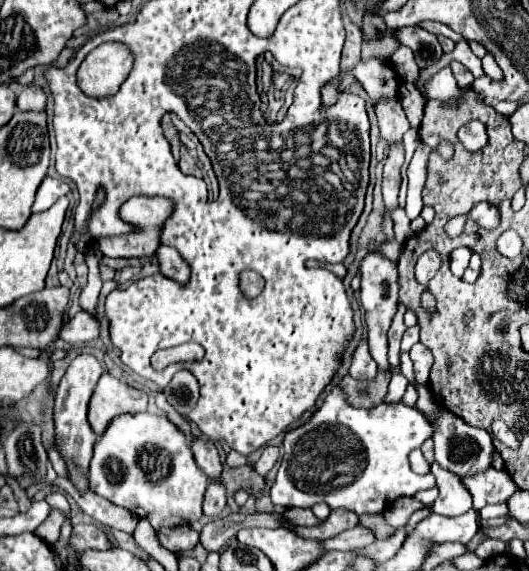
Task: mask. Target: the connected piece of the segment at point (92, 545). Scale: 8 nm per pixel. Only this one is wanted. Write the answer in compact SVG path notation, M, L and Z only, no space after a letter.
M74 525L70 541L80 551L86 551L86 549L98 549L98 551L100 549L104 549L104 551L114 549L108 535L102 529L98 529L96 525Z

